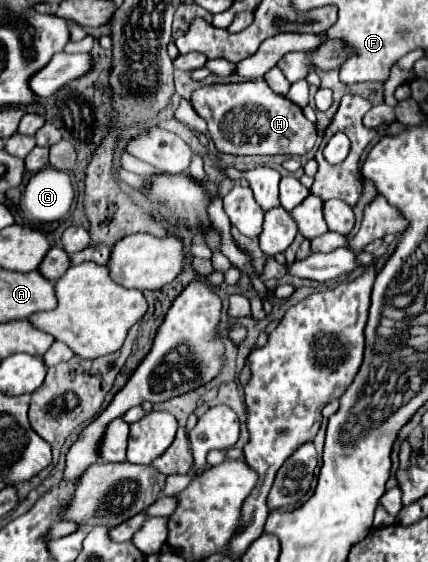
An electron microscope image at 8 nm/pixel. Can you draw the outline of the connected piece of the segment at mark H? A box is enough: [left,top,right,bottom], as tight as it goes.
[191,79,315,155]

